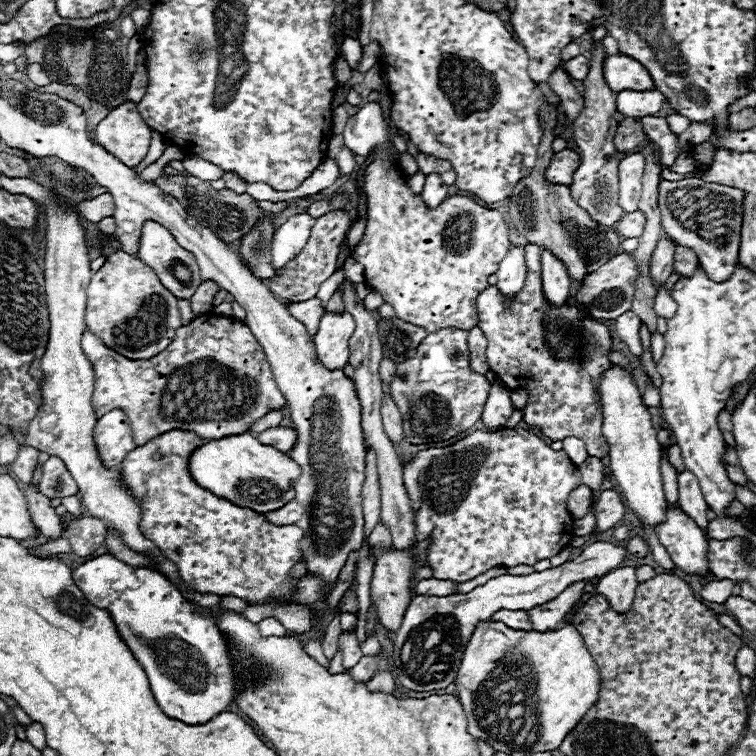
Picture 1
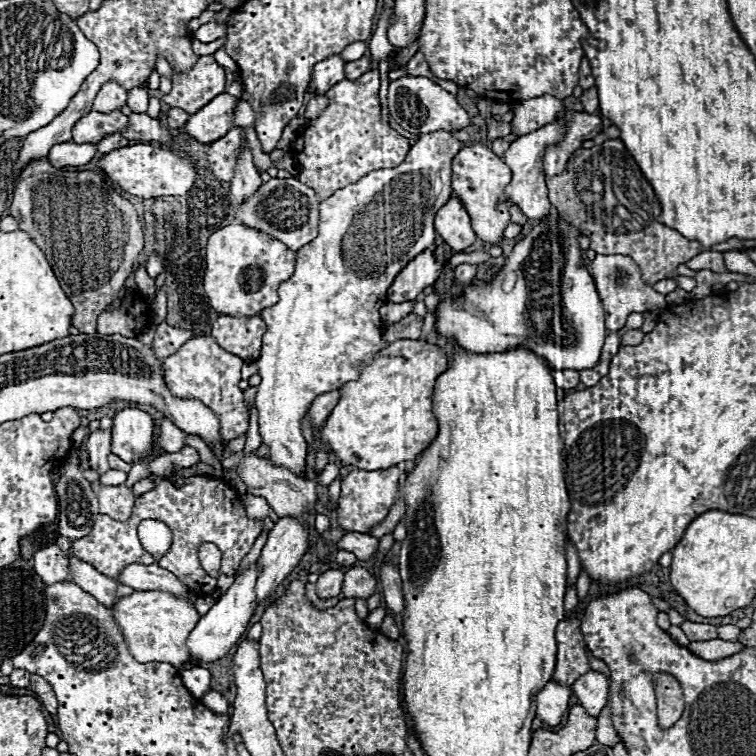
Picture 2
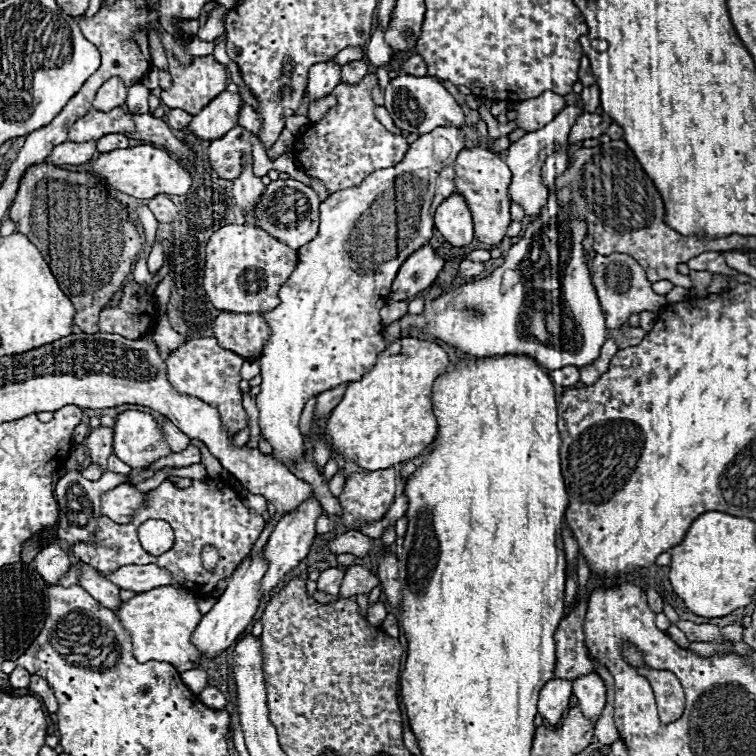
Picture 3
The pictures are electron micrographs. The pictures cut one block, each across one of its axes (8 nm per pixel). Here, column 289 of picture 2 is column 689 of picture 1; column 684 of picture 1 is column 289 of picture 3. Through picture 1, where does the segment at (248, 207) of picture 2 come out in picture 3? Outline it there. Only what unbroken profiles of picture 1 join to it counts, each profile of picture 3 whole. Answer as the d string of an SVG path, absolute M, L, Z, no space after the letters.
M292 178L290 180L272 180L264 188L256 206L252 208L252 214L244 214L244 220L246 220L246 224L262 228L270 236L274 236L280 242L288 244L290 248L298 250L300 246L304 246L306 242L316 238L316 234L318 234L318 224L320 224L318 206L320 206L318 194L310 186L306 186L298 180L292 180Z

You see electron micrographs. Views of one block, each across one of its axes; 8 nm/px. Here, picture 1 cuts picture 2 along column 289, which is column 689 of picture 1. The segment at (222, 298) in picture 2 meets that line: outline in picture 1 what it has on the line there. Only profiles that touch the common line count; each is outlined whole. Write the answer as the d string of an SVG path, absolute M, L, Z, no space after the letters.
M678 246L676 248L676 254L674 254L674 272L678 276L686 276L686 278L692 278L692 274L696 272L698 268L698 258L696 258L696 252L690 250L690 248L684 248L684 246Z

